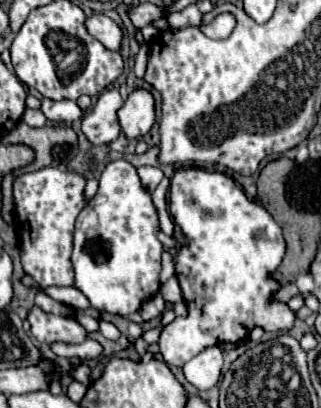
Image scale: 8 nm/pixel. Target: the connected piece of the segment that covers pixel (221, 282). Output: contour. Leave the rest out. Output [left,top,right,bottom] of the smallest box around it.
[158,168,296,366]

